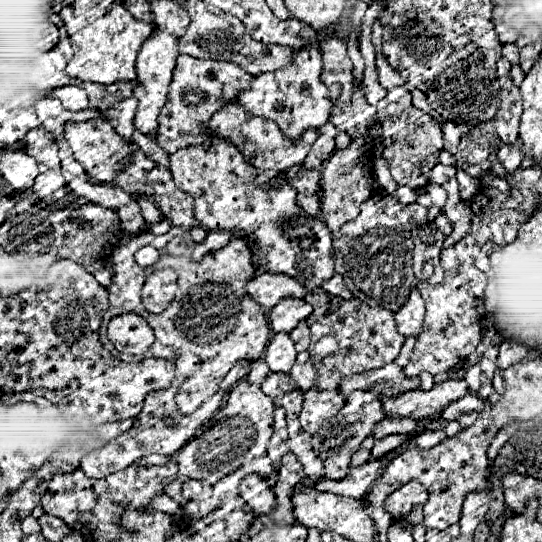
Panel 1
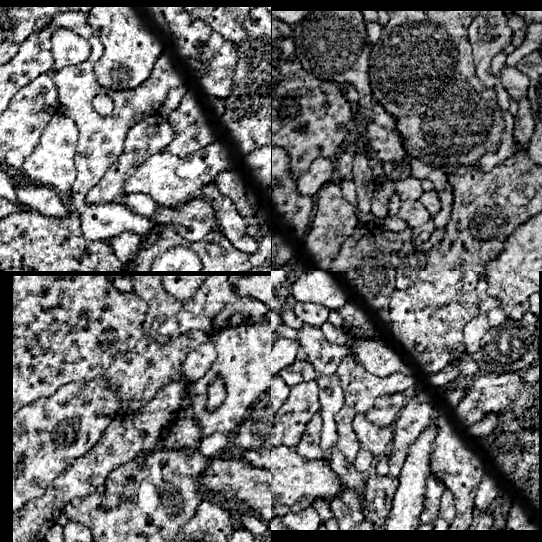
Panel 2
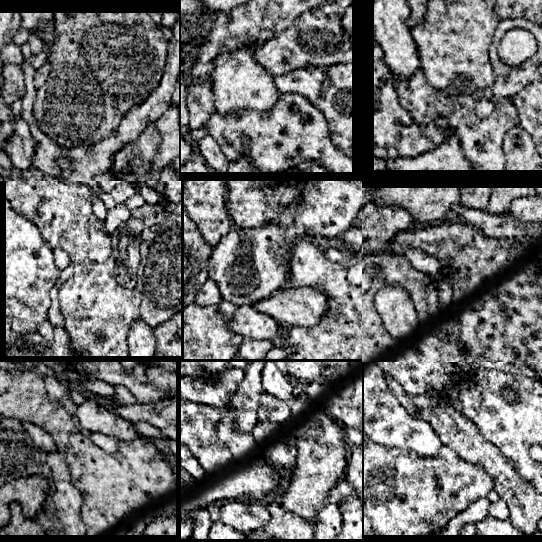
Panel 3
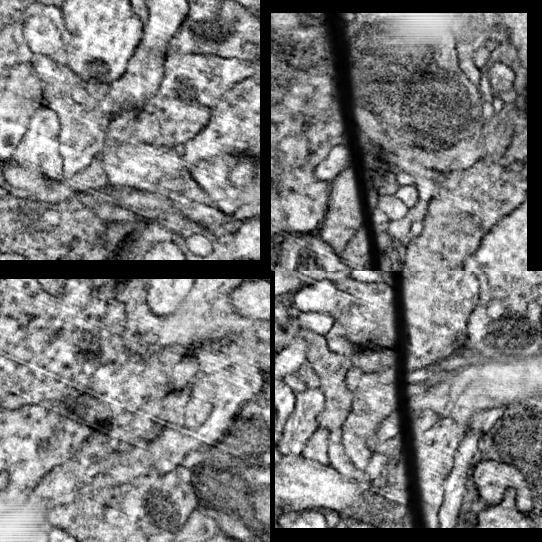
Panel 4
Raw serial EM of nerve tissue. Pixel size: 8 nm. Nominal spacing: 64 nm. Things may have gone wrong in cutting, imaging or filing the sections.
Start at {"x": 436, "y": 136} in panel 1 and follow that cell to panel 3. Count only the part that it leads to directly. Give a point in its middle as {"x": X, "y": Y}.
{"x": 130, "y": 168}

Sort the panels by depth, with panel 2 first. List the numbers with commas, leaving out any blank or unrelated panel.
2, 4, 3, 1

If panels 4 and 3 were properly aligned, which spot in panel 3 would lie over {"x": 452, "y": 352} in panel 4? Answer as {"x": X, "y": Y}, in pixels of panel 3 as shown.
{"x": 74, "y": 367}

